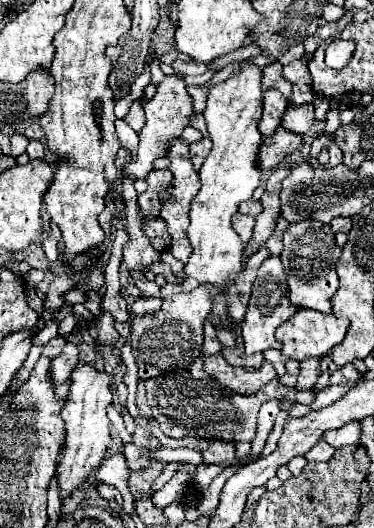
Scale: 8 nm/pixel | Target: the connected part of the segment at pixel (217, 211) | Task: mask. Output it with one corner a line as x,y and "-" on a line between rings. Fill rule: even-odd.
246,64
236,76
208,90
204,118
212,138
212,150
200,168
202,188
190,206
188,240
192,244
192,256
184,266
184,274
194,276
200,284
210,284
220,290
212,300
212,316
220,320
216,326
216,338
222,348
238,348
238,334
228,316
226,292
244,268
244,242
236,236
230,218
238,212
240,202
250,200
260,184
260,170
256,168
256,154
262,142
262,134
256,126
262,116
260,78
262,68

